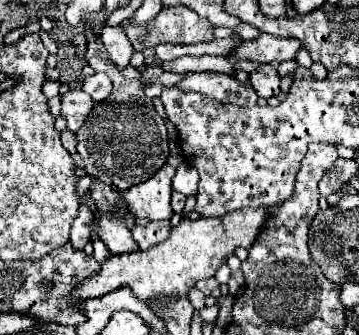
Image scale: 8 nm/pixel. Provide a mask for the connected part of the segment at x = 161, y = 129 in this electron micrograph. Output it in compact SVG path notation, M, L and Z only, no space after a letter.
M88 24L86 30L88 50L86 50L86 62L96 72L106 72L110 80L114 82L112 94L94 106L94 110L88 114L84 126L78 130L78 152L86 162L86 172L96 176L98 180L110 184L116 190L128 190L130 186L136 186L150 176L154 176L160 166L168 158L168 134L164 120L154 110L152 102L144 96L144 88L136 80L126 80L120 70L106 58L106 50L102 50L100 34L94 30L92 24Z

